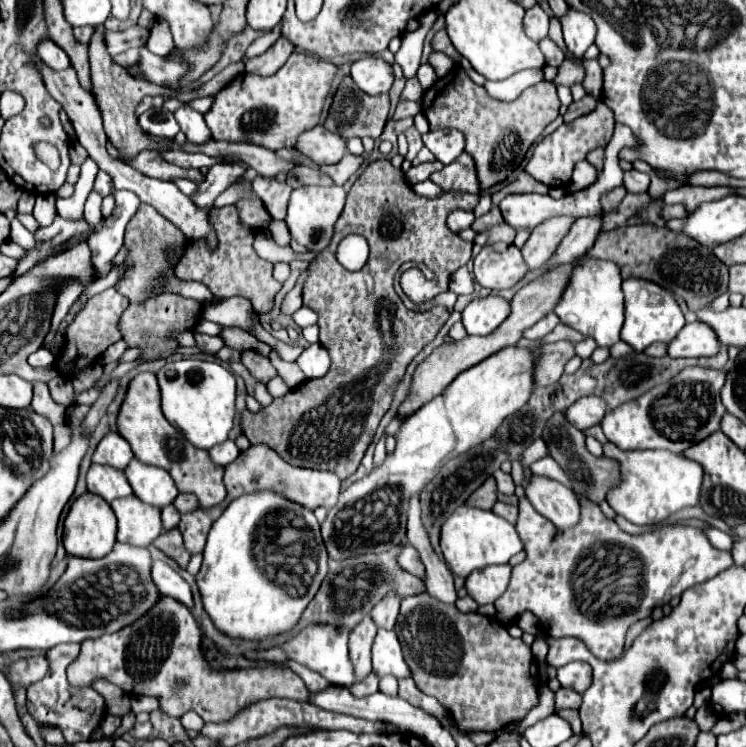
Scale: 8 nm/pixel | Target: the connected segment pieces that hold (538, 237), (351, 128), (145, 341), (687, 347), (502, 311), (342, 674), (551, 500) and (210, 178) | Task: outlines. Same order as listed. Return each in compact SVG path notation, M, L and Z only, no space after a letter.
M553 216L551 220L545 220L543 224L539 224L539 228L533 230L531 238L521 248L523 258L529 264L529 270L539 268L553 256L555 248L569 232L571 222L575 222L571 220L571 216Z
M345 76L341 80L339 88L333 94L333 104L329 108L329 114L327 114L327 120L325 120L323 126L329 132L335 132L335 134L343 136L345 140L353 138L353 136L357 136L357 138L369 136L369 138L377 140L381 136L381 132L383 132L385 122L387 122L387 114L389 114L389 96L387 94L369 96L363 90L359 90L349 76Z
M161 294L143 304L129 304L129 308L123 312L119 320L119 330L129 348L145 350L145 362L159 360L159 358L167 360L179 348L175 334L193 330L199 324L201 314L203 314L203 306L197 300L183 298L179 294Z
M703 322L685 324L683 330L675 336L669 344L671 358L709 358L719 352L719 338L715 336L713 328Z
M499 294L475 298L463 310L463 324L467 334L487 336L491 334L511 312L511 306Z
M309 624L303 632L299 632L293 640L285 642L281 648L289 654L291 660L319 672L325 676L331 684L337 686L351 686L355 682L355 672L353 664L349 660L349 650L347 650L347 638L349 630L347 628L331 628L331 626L319 626L319 624Z
M531 476L525 486L525 496L531 502L531 506L551 520L555 528L565 530L579 522L581 506L575 496L575 492L557 480L545 478L545 476Z
M223 162L223 164L215 164L209 168L209 174L205 176L205 182L199 184L199 192L191 198L197 206L207 208L213 206L215 198L227 190L239 176L245 174L245 166L241 162Z

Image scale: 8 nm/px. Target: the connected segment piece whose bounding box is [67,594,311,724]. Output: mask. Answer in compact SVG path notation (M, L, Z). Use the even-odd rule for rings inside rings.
M159 596L159 604L147 612L141 620L135 620L135 624L129 624L127 628L101 636L99 640L85 640L81 644L79 656L71 662L67 668L67 678L71 686L83 688L91 686L95 680L103 678L111 684L119 686L127 694L147 694L161 700L161 710L169 716L183 716L187 710L195 710L205 722L227 722L231 716L237 716L247 704L255 704L259 700L267 698L291 698L299 702L307 702L311 698L311 692L307 690L305 682L289 668L249 668L249 670L229 670L229 672L215 672L207 664L207 660L201 654L201 628L197 620L193 618L189 608L183 608L179 600L171 600L171 596ZM175 682L185 682L181 688L175 686Z

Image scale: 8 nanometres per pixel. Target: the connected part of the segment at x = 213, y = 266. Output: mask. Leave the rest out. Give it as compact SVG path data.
M235 206L213 208L209 214L209 220L217 232L219 248L211 250L203 240L189 242L183 260L175 268L175 276L183 282L189 282L189 280L201 282L213 292L213 295L223 299L243 296L251 300L258 314L269 312L273 308L275 294L281 290L281 284L273 278L273 264L267 260L261 260L253 250L255 230L241 226Z

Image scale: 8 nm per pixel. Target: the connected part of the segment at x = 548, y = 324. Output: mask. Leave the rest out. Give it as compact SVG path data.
M549 312L549 314L543 316L535 326L531 326L523 336L529 338L529 340L539 340L539 338L543 338L545 334L549 334L557 324L559 324L559 318L557 318L553 312Z

